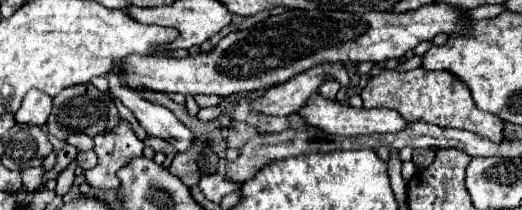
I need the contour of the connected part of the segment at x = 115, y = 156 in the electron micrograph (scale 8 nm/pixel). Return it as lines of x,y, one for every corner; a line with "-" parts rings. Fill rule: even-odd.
126,121
120,123
116,131
96,135
94,143
98,165
84,173
86,181
98,189
116,189
120,185
120,179
116,177
118,169
140,157
144,151
144,143
134,135
132,127

